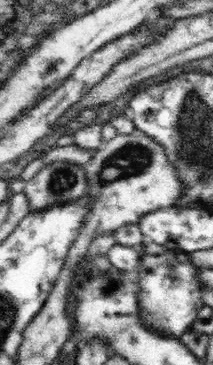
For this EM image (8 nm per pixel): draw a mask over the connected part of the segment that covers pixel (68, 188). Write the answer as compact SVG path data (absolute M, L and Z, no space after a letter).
M56 161L40 169L24 187L30 211L78 201L88 191L84 165Z

